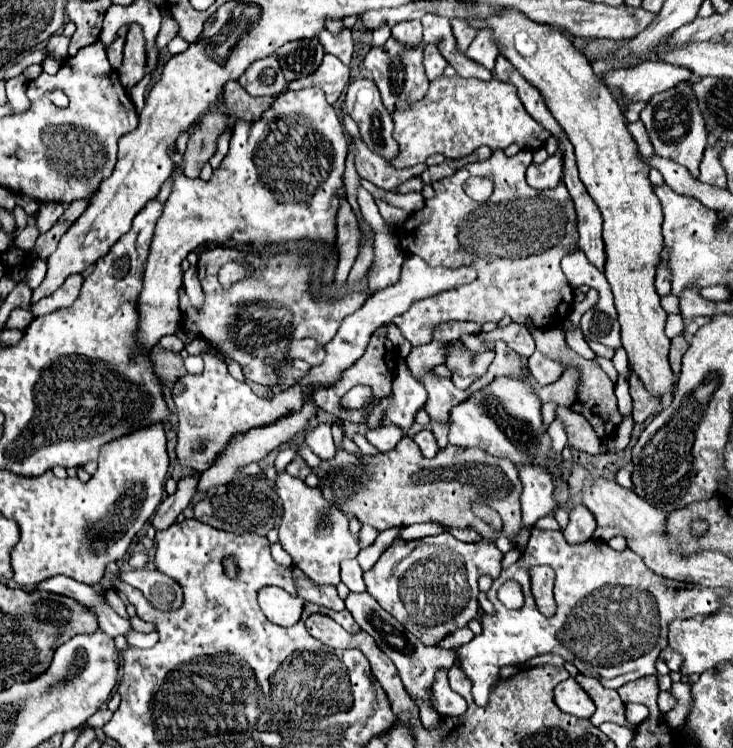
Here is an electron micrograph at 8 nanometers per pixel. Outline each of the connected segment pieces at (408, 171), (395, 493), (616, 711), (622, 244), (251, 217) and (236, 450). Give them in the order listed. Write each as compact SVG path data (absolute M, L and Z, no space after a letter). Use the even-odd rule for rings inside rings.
M353 138L353 142L355 142L355 168L359 176L377 184L383 190L391 190L393 186L399 186L401 182L413 176L421 176L421 172L427 168L425 164L419 164L413 168L401 168L401 170L387 166L385 160L381 156L375 156L367 148L367 144L363 144L361 138Z
M346 436L343 437L342 447L344 450L337 450L335 458L321 460L321 464L315 468L315 474L319 476L319 490L321 490L323 498L329 500L331 504L335 504L347 518L355 516L359 520L359 524L369 524L379 532L383 532L387 528L411 526L417 522L439 522L439 524L457 526L457 528L471 526L481 536L495 538L497 532L487 528L481 520L475 520L475 516L471 514L471 500L483 500L487 504L493 504L493 508L499 512L499 516L503 520L503 530L497 536L509 536L521 548L527 544L529 532L527 532L527 528L521 530L521 508L519 508L519 496L521 496L523 486L519 484L515 466L509 460L495 458L479 448L459 448L459 446L451 446L451 444L443 452L437 452L435 458L427 460L427 458L419 456L419 448L415 448L415 444L411 444L409 436L401 438L393 450L379 452L375 456L361 454L353 440Z
M577 674L575 680L589 694L589 698L593 700L593 704L597 708L595 714L591 716L591 722L595 726L599 726L601 722L617 722L619 726L625 726L635 732L635 726L629 724L625 718L625 704L621 702L617 690L607 690L599 684L599 680L593 680L583 674Z
M503 8L483 20L473 18L469 24L477 30L489 28L495 36L499 54L503 54L517 72L535 86L553 118L565 130L575 148L579 176L601 208L605 240L605 276L611 284L621 324L621 342L627 352L631 370L639 376L645 390L655 398L673 396L677 378L669 366L669 338L665 336L667 314L655 292L657 258L663 250L661 222L663 212L653 184L647 178L649 166L641 162L639 150L625 128L625 118L615 104L609 88L591 70L591 62L553 26L529 20L519 10ZM517 36L521 44L517 46Z
M303 88L297 92L287 90L285 94L279 96L279 100L275 102L275 108L271 108L271 112L267 112L267 116L263 116L263 120L255 122L255 124L237 124L233 128L233 136L229 142L229 154L225 156L225 162L219 170L215 170L213 178L209 182L203 180L191 180L187 178L183 172L173 170L171 178L173 178L173 186L171 186L171 194L169 200L165 202L163 208L163 216L157 220L155 232L153 232L153 240L151 240L151 248L149 248L149 256L147 256L147 266L145 266L145 274L143 274L143 290L139 294L139 348L145 352L151 352L155 348L155 344L161 340L161 336L165 334L175 334L177 328L181 326L181 310L179 310L179 294L177 290L183 286L183 271L181 262L187 258L187 254L191 250L195 250L197 246L205 244L205 242L221 242L225 244L227 240L235 240L235 242L247 242L253 246L267 246L267 244L279 244L279 242L297 242L297 240L315 240L315 242L335 242L337 236L337 208L339 208L339 196L345 194L343 188L343 172L345 172L345 156L347 156L347 142L343 136L343 126L341 120L337 118L335 110L331 104L327 104L323 90L319 88Z
M309 400L309 404L301 408L301 412L293 412L291 416L285 416L283 420L277 420L275 424L269 424L267 428L255 428L255 430L245 432L243 436L237 436L235 440L231 440L231 444L229 444L229 446L225 448L225 452L217 458L217 462L211 466L211 470L207 470L207 472L201 474L199 490L205 492L205 490L211 488L211 486L221 486L221 484L231 482L241 466L247 466L249 462L259 462L259 460L263 460L271 450L275 450L277 446L291 442L291 440L293 440L293 438L295 438L305 426L307 426L309 418L315 416L315 412L317 412L315 402Z

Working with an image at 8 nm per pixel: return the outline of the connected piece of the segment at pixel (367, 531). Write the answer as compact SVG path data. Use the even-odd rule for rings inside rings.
M361 526L361 530L359 530L359 546L361 546L361 548L371 546L371 544L375 542L375 538L377 538L377 536L379 536L379 532L375 532L373 528Z

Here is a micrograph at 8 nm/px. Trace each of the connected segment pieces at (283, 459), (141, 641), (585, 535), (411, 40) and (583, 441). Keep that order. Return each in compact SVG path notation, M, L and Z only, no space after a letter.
M293 443L279 452L274 462L277 474L280 474L281 472L285 471L285 467L293 460L294 454L297 450L298 446Z
M129 632L129 636L125 636L129 646L137 646L137 648L151 648L155 646L155 642L159 640L157 632L151 632L151 634L141 634L141 632Z
M577 504L571 510L567 528L562 533L569 544L581 544L583 540L587 542L593 536L595 528L597 528L597 522L593 512L587 506Z
M413 20L413 22L403 22L391 28L391 38L395 38L399 44L407 48L417 48L422 42L422 32L422 24L419 24L419 20L417 22Z
M557 406L555 416L565 426L569 448L579 450L579 452L587 452L587 454L603 454L605 452L607 446L597 438L593 426L581 414L575 414L571 408Z

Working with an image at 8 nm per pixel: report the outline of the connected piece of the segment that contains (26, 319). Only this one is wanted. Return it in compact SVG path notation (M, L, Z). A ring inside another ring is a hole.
M15 308L7 320L7 326L5 328L19 328L19 330L25 330L29 326L29 322L33 320L31 312L29 310L23 310L23 308Z

